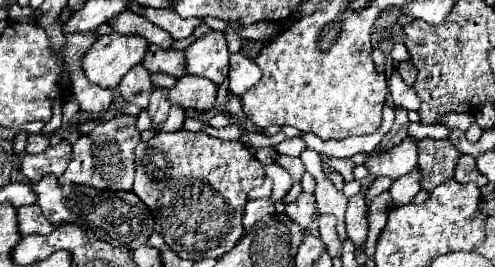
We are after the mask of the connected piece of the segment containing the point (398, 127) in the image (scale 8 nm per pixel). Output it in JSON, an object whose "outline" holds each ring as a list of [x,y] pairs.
{"outline":[[[401,108],[395,109],[395,122],[392,130],[376,148],[385,151],[390,150],[394,145],[396,146],[399,144],[407,135],[407,124],[409,124],[407,110]]]}

